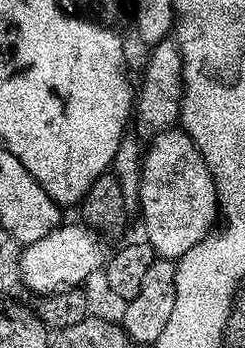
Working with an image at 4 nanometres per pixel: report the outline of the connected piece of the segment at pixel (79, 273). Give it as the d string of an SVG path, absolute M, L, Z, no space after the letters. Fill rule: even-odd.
M60 223L58 228L50 232L45 238L26 245L21 254L21 278L28 293L44 298L56 296L59 292L67 292L70 288L77 288L86 285L86 280L95 271L102 269L105 264L105 252L103 256L103 244L97 238L87 224Z

